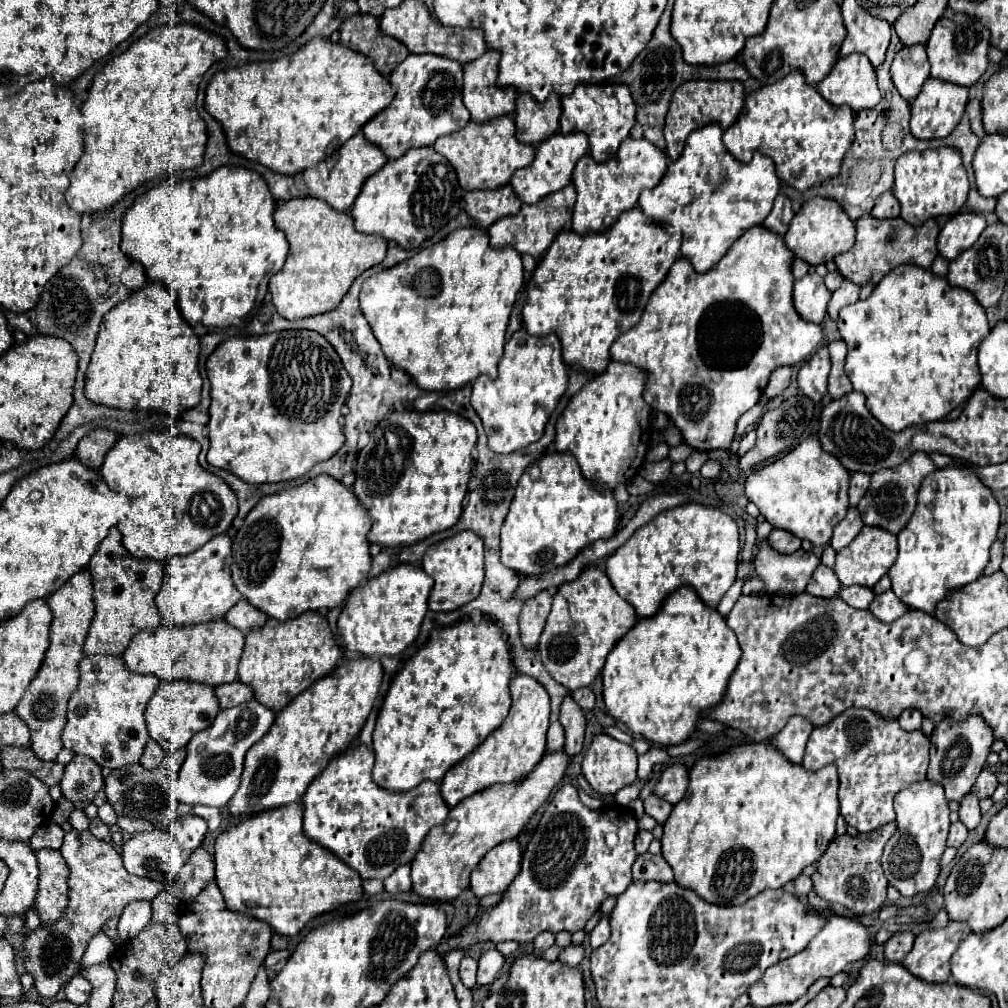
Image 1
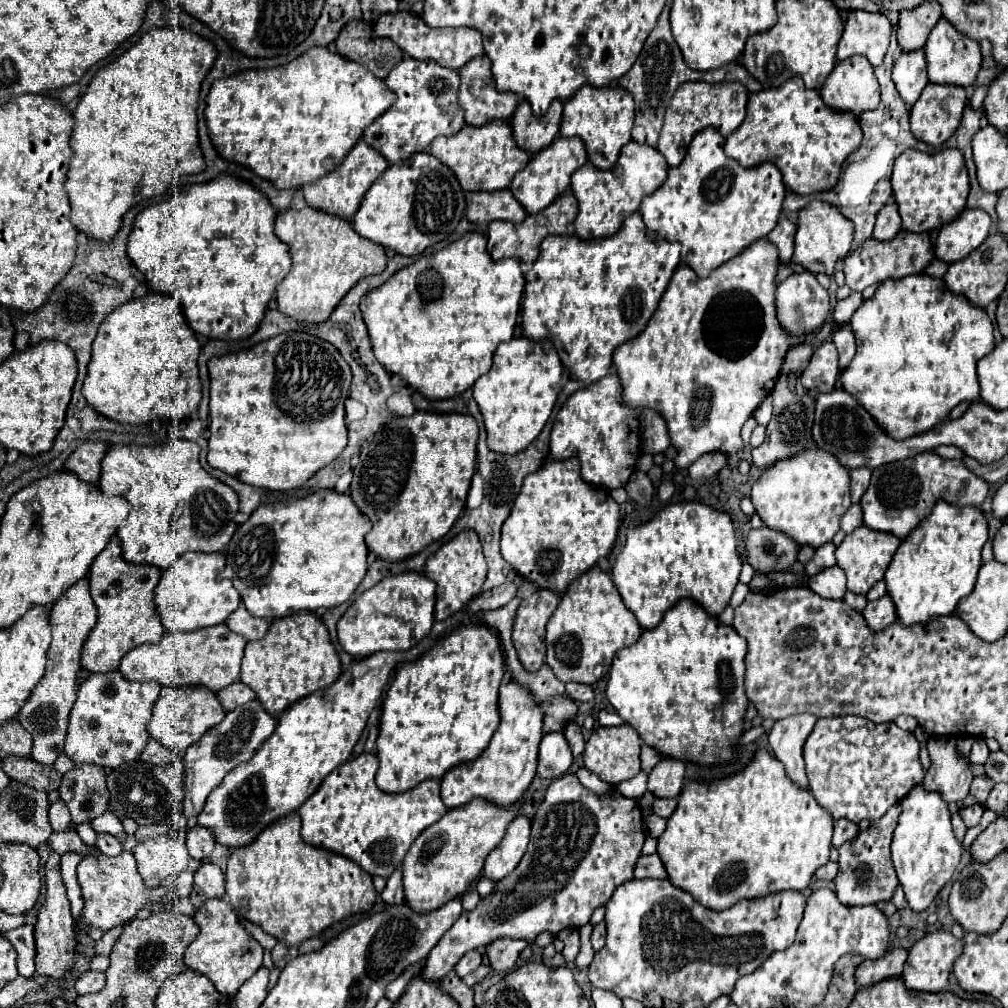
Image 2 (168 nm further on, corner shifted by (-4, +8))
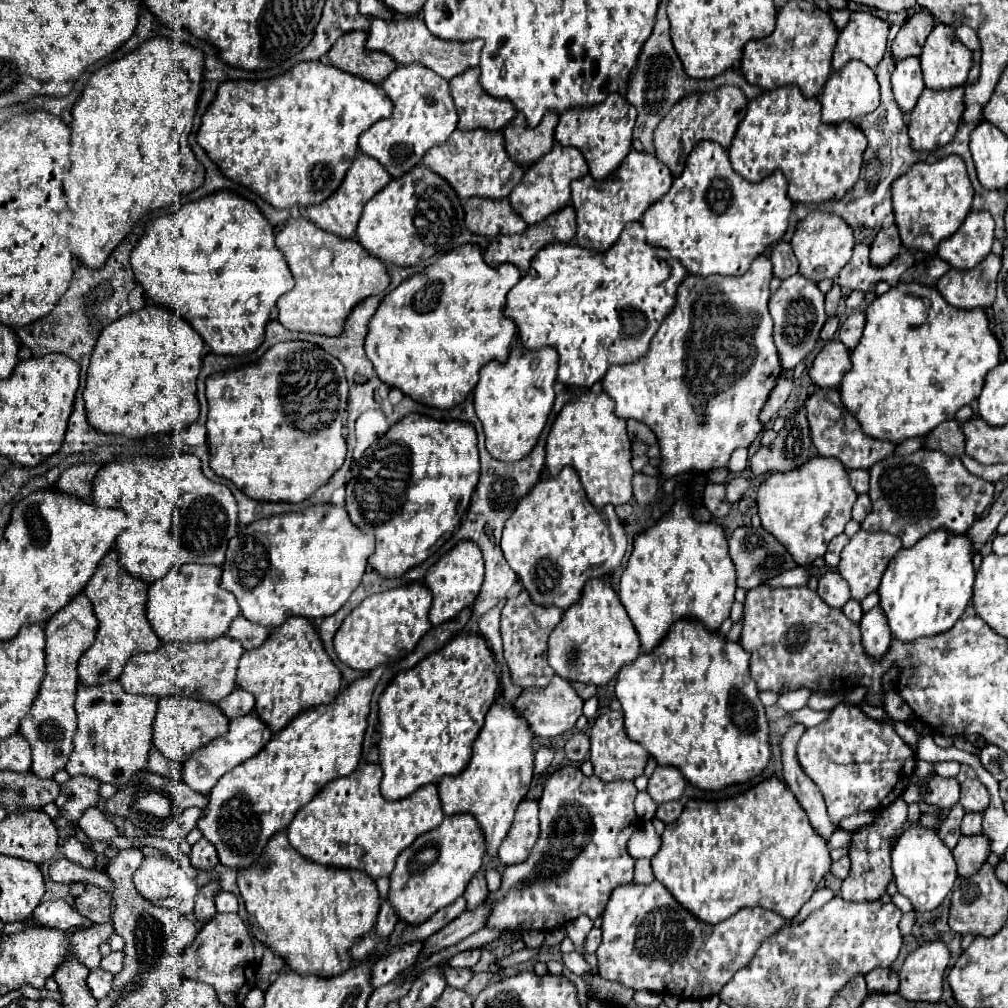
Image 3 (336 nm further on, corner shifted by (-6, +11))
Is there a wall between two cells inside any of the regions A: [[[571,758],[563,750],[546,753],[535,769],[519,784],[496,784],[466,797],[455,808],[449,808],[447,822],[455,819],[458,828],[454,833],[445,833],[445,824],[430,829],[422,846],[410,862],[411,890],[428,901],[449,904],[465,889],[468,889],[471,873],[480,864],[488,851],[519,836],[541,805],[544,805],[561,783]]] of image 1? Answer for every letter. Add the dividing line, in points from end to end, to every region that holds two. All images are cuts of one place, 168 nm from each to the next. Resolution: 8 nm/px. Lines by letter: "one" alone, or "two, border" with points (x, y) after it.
A: one

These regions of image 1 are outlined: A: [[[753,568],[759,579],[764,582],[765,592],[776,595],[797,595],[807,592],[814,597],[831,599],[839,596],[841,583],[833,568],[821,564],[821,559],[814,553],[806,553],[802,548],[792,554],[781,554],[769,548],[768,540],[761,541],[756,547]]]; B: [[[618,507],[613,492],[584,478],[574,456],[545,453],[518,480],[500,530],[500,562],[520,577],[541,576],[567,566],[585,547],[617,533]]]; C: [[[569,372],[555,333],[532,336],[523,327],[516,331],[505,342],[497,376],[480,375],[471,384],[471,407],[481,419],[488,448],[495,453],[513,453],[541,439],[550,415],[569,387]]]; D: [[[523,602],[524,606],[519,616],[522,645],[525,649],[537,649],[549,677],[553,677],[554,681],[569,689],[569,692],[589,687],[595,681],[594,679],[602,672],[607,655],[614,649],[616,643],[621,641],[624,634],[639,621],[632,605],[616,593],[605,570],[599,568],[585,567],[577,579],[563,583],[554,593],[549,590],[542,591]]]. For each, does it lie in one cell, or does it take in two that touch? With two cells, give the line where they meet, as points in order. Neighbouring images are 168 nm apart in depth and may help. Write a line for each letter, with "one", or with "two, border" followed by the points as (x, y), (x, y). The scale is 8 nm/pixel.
A: two, border (820, 563), (813, 570), (805, 586), (805, 591)
B: one
C: one
D: two, border (552, 593), (550, 609), (540, 633), (537, 648)

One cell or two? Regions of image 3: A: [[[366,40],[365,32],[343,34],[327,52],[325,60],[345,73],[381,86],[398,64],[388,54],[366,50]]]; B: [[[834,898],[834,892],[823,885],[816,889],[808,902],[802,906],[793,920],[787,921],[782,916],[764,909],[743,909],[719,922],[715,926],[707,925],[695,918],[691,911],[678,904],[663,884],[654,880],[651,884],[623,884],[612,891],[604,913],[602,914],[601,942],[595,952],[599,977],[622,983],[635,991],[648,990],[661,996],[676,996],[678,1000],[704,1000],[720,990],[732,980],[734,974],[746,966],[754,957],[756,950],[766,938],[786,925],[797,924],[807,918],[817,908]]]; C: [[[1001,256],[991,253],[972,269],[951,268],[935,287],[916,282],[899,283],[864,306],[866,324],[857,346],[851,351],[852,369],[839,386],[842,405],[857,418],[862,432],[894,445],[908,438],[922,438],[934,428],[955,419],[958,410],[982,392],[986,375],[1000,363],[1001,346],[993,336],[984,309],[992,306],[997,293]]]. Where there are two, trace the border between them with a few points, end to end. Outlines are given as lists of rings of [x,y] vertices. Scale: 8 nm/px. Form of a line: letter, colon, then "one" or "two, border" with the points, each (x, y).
A: one
B: one
C: two, border (934, 287), (951, 305), (964, 309), (973, 307), (983, 309)

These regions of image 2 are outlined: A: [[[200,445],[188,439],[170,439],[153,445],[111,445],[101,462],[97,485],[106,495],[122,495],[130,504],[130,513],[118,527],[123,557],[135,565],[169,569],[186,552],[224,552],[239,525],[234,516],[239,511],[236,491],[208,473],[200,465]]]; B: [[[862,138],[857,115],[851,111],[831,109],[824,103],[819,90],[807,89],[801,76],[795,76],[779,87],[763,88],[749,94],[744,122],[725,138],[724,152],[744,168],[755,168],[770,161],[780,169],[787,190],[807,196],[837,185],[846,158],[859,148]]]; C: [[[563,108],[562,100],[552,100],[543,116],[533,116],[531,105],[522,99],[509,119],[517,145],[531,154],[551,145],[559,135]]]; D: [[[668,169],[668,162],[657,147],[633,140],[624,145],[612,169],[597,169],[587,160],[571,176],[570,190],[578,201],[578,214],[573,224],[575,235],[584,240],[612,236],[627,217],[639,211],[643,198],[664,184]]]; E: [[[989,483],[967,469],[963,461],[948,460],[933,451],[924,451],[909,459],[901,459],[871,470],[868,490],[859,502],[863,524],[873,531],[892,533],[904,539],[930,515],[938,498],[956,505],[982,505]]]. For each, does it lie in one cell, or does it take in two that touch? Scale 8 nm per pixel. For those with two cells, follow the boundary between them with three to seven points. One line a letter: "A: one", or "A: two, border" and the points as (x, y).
A: one
B: one
C: one
D: one
E: one

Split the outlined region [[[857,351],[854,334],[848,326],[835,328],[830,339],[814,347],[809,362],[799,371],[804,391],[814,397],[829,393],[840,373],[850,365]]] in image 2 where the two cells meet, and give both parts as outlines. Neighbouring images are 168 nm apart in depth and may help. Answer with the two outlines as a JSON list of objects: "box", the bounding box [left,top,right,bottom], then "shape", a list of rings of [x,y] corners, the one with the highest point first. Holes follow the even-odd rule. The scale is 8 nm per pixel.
[{"box":[830,326,857,372],"shape":[[[848,326],[835,328],[830,339],[834,342],[838,351],[839,372],[844,372],[844,369],[846,369],[846,367],[850,365],[852,359],[854,359],[857,351],[854,334]]]},{"box":[799,339,840,397],"shape":[[[831,339],[814,347],[809,362],[799,371],[800,381],[804,391],[814,397],[822,393],[829,393],[836,385],[836,379],[840,377],[838,366],[838,351]]]}]

